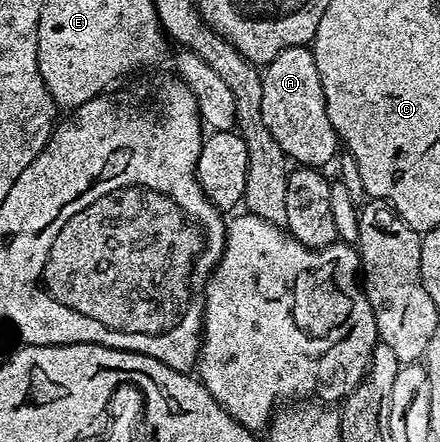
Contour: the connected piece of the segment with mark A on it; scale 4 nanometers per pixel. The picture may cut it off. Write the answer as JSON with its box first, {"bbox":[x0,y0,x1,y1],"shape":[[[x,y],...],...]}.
{"bbox":[262,46,337,168],"shape":[[[308,46],[286,48],[286,52],[278,52],[278,56],[263,67],[262,120],[270,136],[278,140],[280,151],[293,163],[324,168],[332,157],[332,161],[337,157],[336,130],[326,112],[318,64],[314,64],[314,56]]]}

